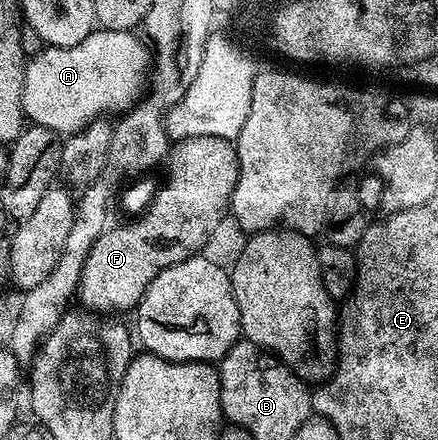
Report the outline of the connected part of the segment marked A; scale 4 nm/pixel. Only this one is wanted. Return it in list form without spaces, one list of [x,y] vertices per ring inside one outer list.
[[[95,30],[84,38],[84,42],[76,42],[76,46],[43,47],[27,61],[23,115],[33,125],[42,125],[67,136],[105,117],[108,114],[105,112],[129,112],[143,99],[152,68],[151,49],[134,35],[133,31]]]

